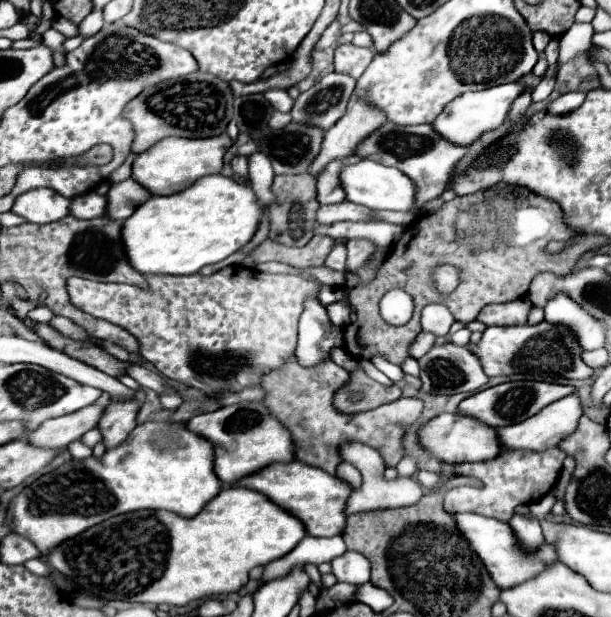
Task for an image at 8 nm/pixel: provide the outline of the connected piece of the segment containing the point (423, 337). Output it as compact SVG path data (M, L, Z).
M420 332L418 334L418 338L416 338L416 342L410 346L410 354L414 356L414 358L420 358L420 356L424 356L430 348L432 348L432 344L434 344L434 334L426 334L426 332Z

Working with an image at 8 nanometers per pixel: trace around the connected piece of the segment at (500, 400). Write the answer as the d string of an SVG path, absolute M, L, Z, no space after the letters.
M518 380L518 382L506 382L506 384L498 384L494 388L488 390L480 390L472 396L468 396L466 400L460 402L458 406L458 414L476 418L492 428L500 428L500 426L510 426L510 424L518 424L534 414L538 414L544 406L574 394L576 388L574 386L562 386L562 384L550 384L550 382L528 382L528 380Z

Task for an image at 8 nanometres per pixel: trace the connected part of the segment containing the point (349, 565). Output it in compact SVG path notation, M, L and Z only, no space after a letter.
M344 552L332 560L332 574L338 582L358 586L370 580L370 562L358 552Z

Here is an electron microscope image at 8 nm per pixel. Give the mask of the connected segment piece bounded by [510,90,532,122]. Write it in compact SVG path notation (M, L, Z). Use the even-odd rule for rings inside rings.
M528 90L528 92L522 94L522 96L518 96L518 98L512 102L512 108L510 108L510 120L512 120L512 122L520 122L520 118L524 116L524 110L526 110L526 108L530 106L530 102L532 102L530 94L532 94L532 90Z

